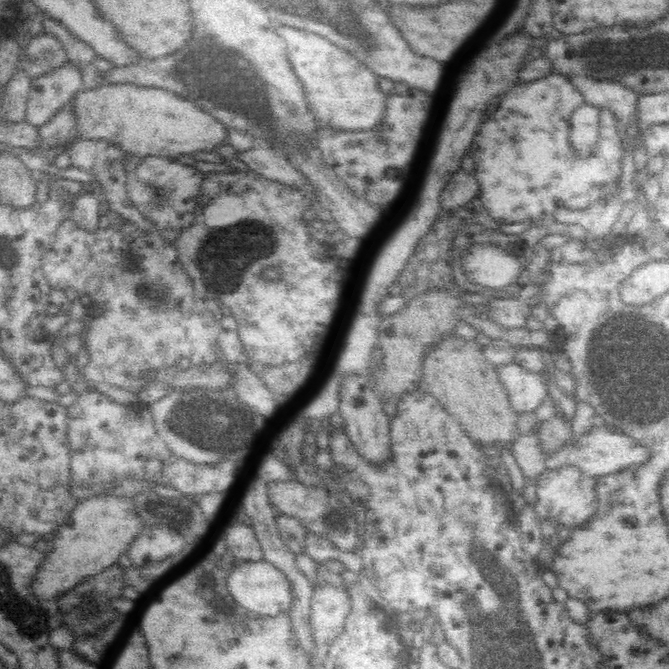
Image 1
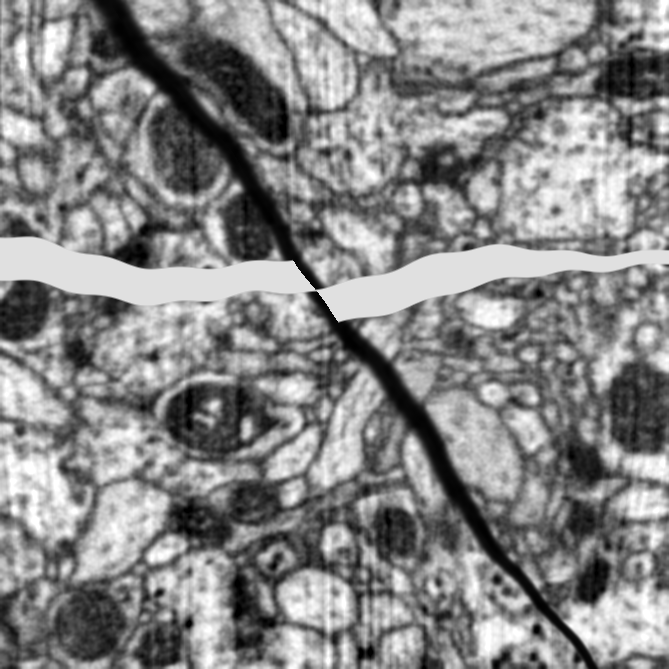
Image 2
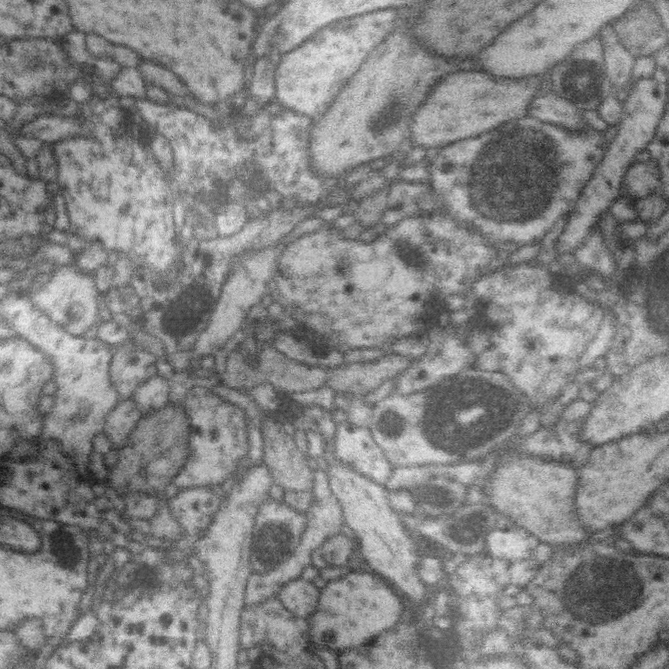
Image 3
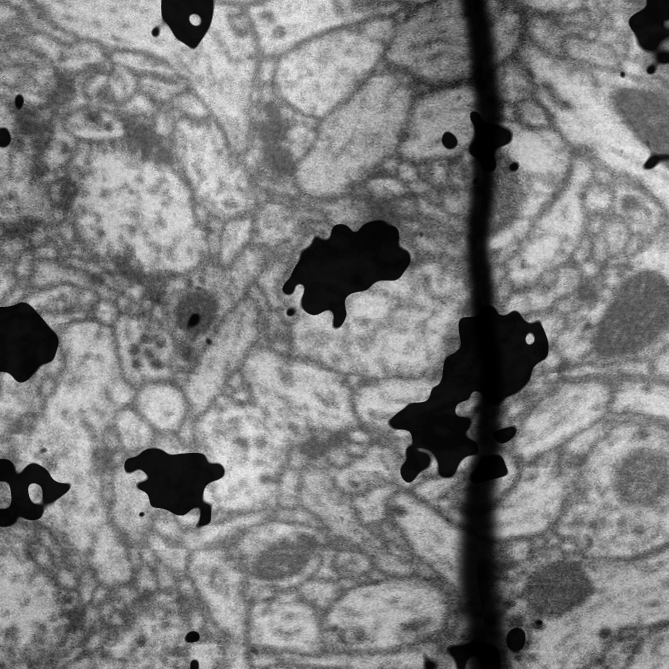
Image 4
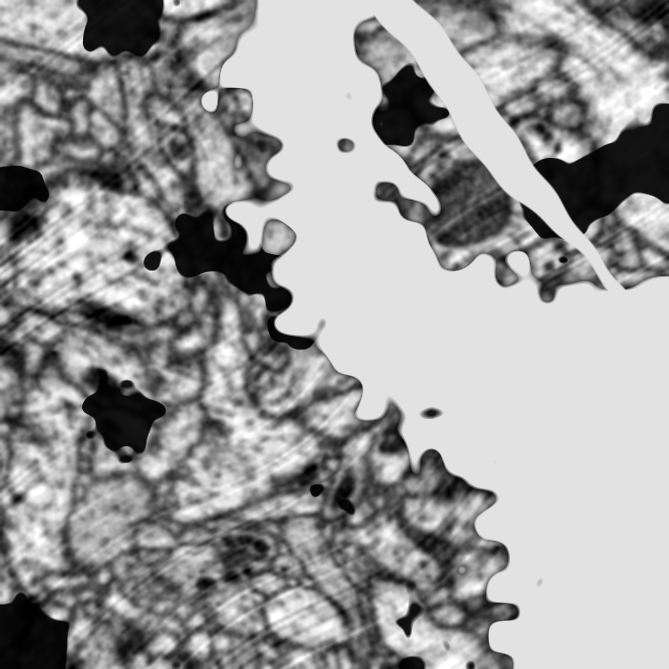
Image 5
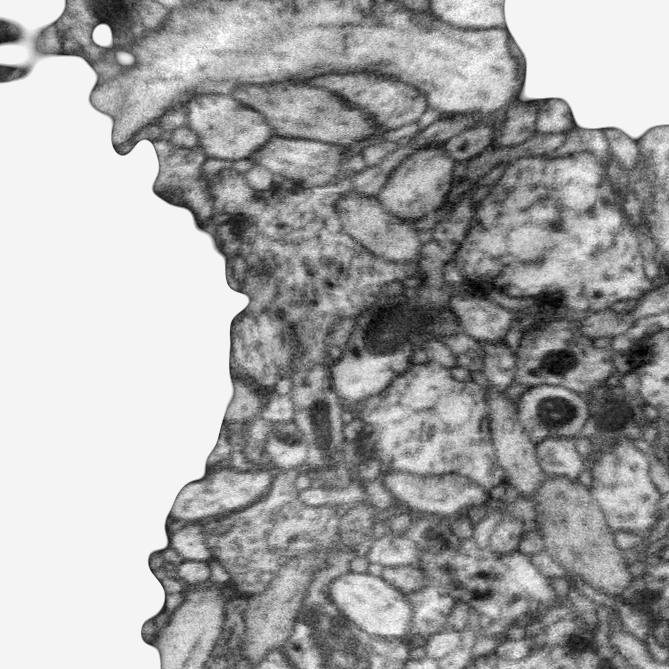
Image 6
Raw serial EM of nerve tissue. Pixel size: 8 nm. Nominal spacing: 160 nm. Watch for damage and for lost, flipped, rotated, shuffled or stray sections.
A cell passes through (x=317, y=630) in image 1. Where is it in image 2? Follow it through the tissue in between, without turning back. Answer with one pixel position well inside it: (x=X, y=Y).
(x=379, y=613)

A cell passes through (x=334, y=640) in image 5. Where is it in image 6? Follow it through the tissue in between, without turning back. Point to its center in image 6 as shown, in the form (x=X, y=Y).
(x=377, y=607)

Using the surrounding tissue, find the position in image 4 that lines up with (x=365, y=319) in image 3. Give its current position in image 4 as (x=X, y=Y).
(x=403, y=329)

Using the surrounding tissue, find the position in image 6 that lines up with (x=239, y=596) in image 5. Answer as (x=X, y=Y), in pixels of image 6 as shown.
(x=420, y=603)

